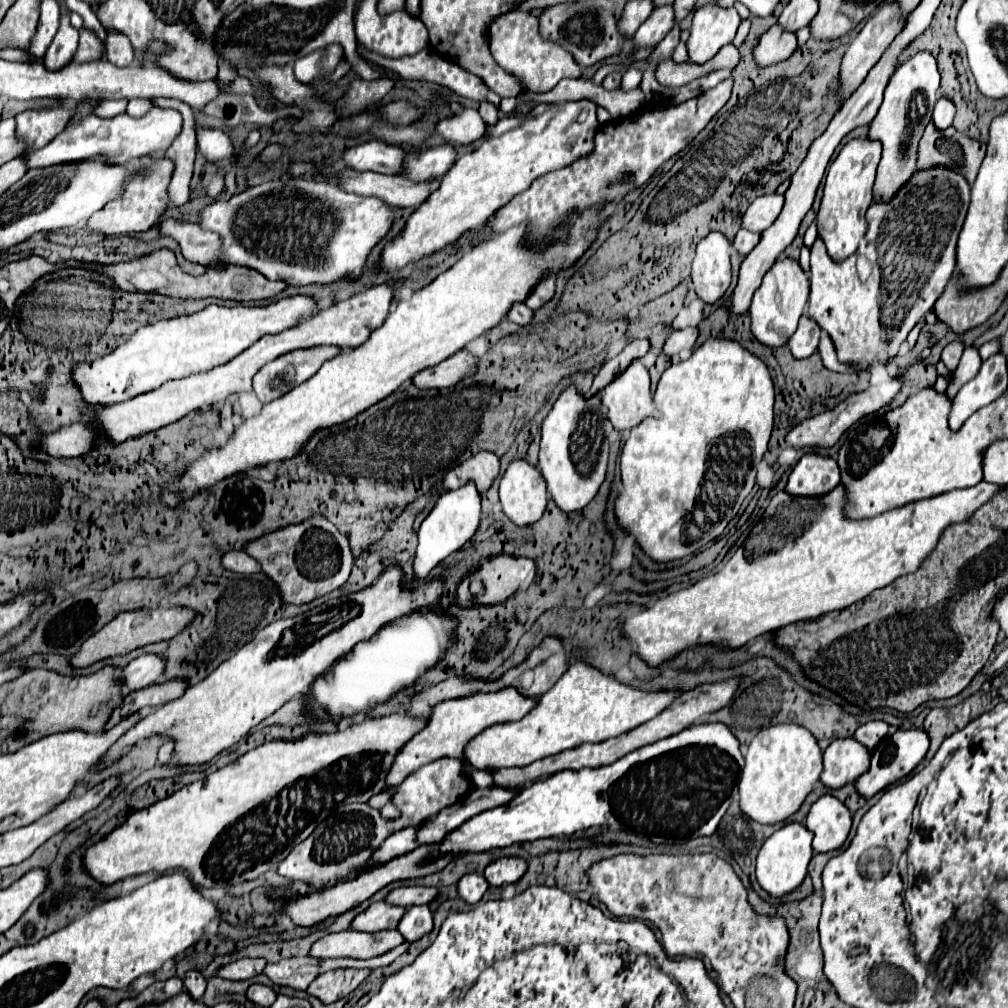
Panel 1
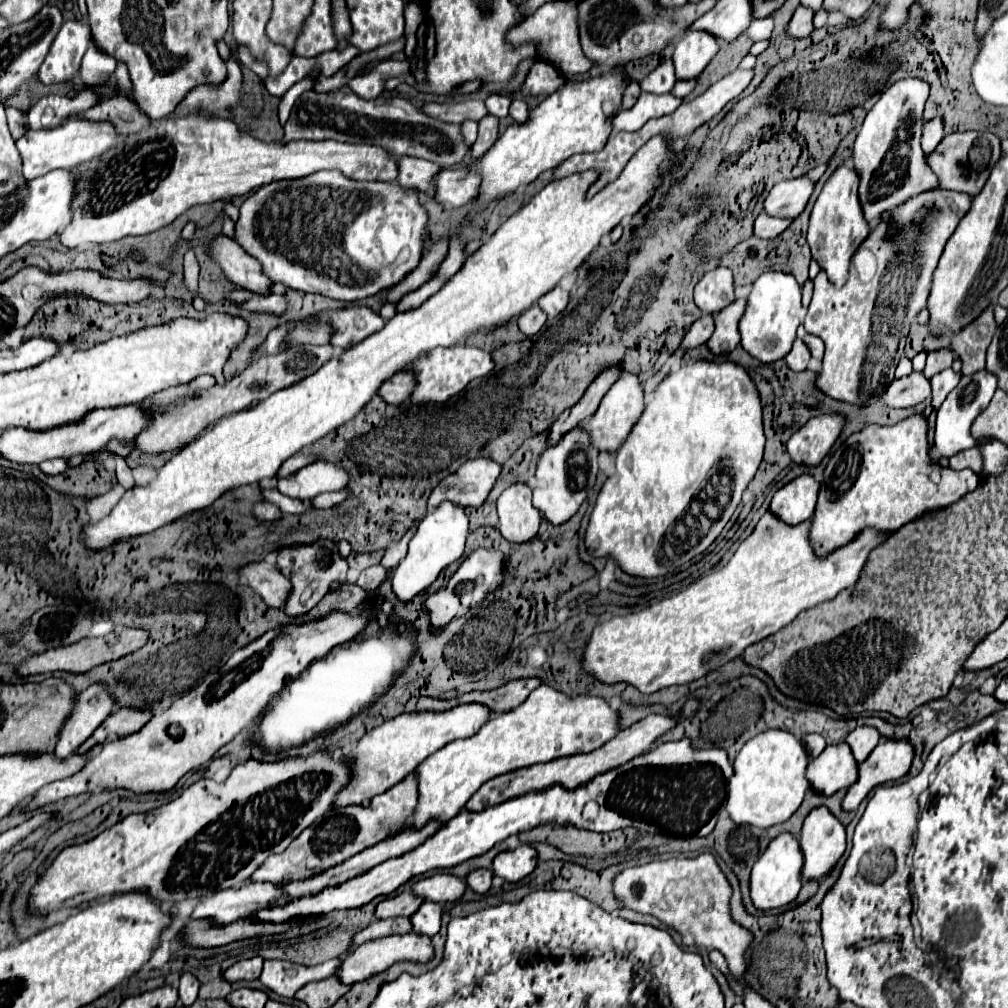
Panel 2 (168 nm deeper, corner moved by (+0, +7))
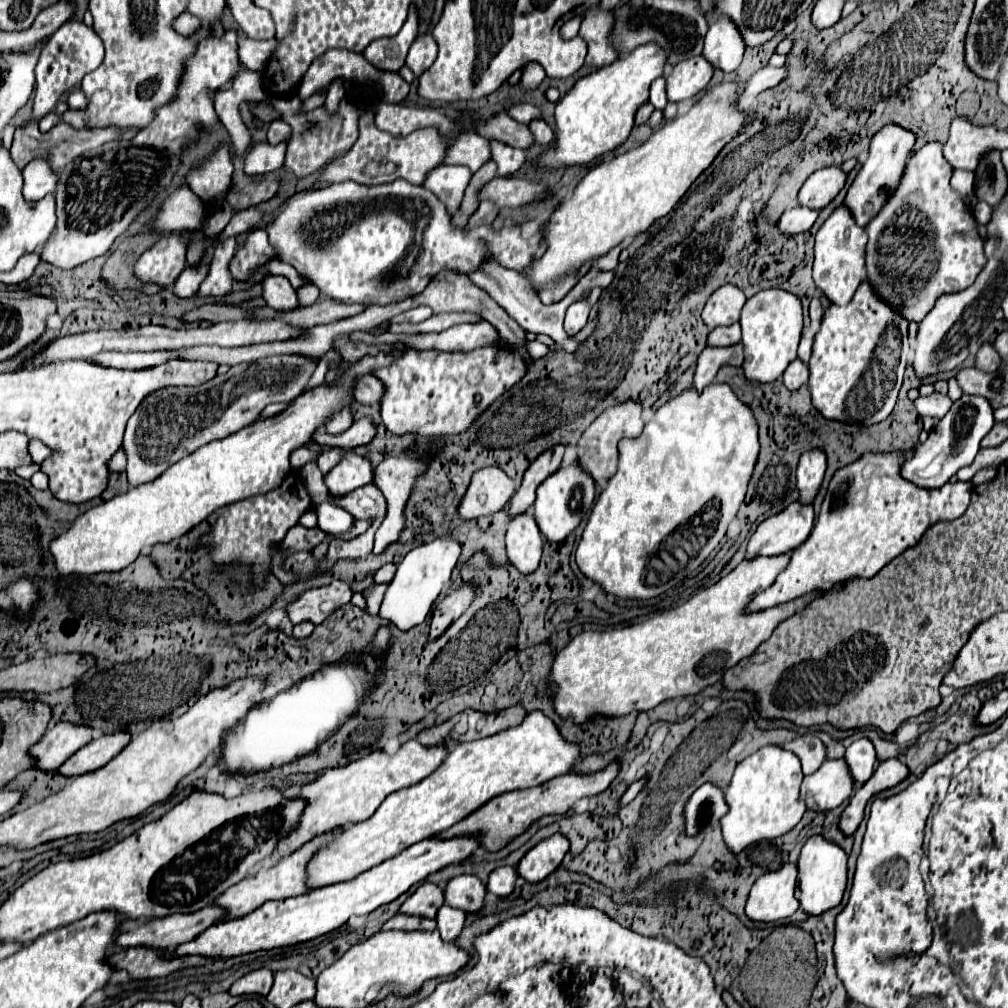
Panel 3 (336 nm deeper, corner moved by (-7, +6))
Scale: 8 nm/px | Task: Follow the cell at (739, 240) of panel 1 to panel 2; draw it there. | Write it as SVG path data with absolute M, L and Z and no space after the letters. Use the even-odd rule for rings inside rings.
M760 213L754 225L754 235L760 239L774 239L780 233L784 233L790 223L792 219L780 219L780 217L770 217L766 213Z

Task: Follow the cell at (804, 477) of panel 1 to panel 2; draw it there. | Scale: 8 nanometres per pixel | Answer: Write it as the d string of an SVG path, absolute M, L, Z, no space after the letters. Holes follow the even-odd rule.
M802 475L784 485L770 501L768 511L786 525L798 525L808 521L816 507L820 485L812 475Z

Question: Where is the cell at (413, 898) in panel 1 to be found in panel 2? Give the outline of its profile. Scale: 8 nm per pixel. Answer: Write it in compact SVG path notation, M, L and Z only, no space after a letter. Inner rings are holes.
M440 873L440 875L432 875L432 877L418 881L412 887L412 891L416 895L426 897L426 899L436 901L436 903L454 903L464 895L466 887L468 885L464 879L448 875L448 873Z

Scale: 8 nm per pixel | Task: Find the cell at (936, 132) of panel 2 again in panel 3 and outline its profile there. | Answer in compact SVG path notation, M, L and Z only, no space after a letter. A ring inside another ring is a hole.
M927 142L911 156L901 184L885 204L885 210L881 210L881 214L865 226L869 234L867 280L875 286L881 298L897 306L901 316L909 322L921 322L941 292L957 292L971 286L985 264L983 238L977 234L975 220L967 212L959 194L955 194L949 186L951 170L951 164L943 156L943 144Z

